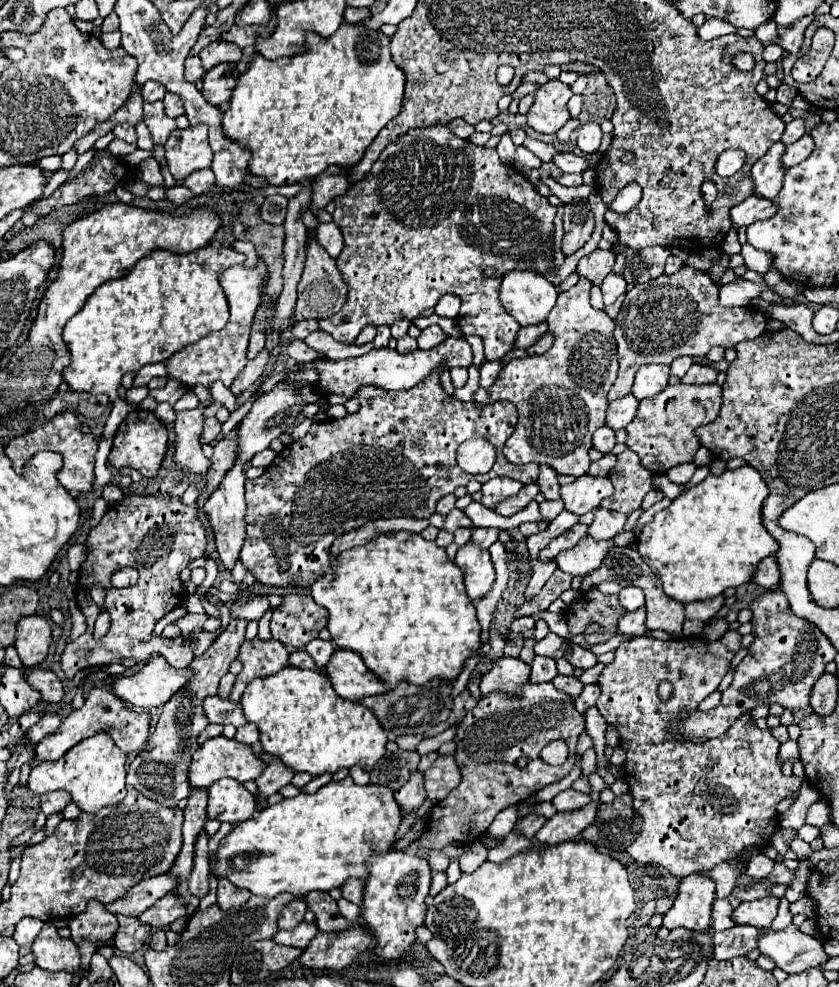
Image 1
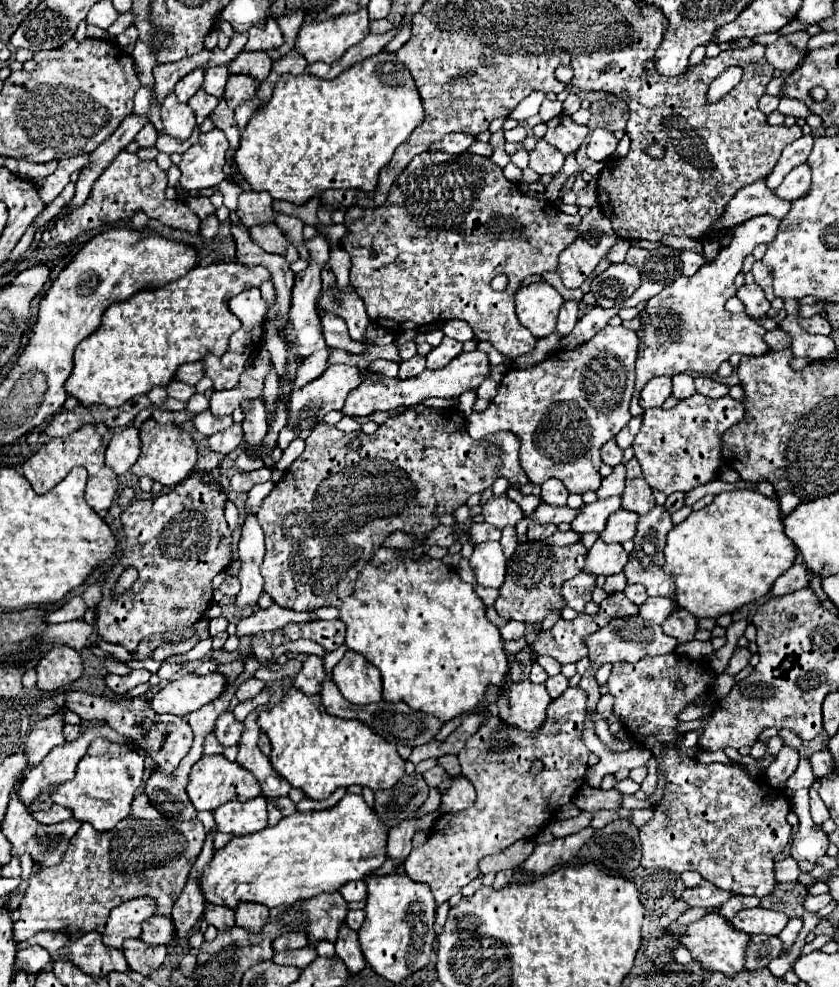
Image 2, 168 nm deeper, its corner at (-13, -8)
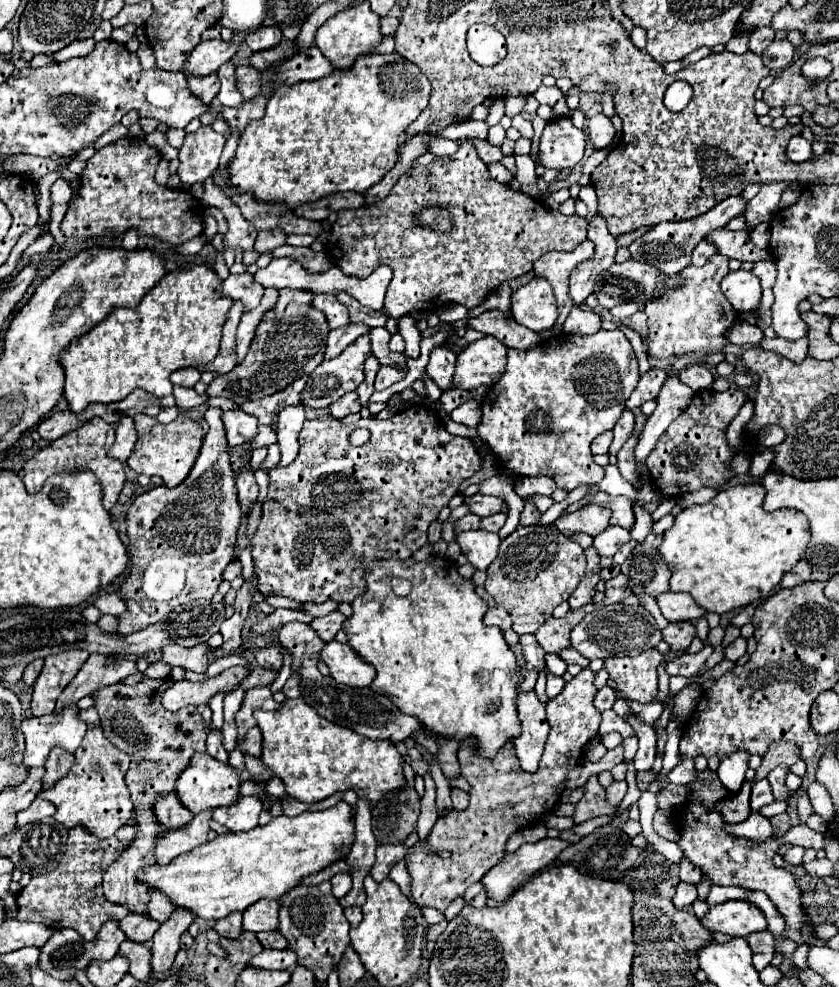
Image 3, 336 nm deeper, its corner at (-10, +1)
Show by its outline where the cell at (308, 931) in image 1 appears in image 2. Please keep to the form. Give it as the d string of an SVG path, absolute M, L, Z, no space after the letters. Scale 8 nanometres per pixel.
M306 945L306 947L302 947L302 949L294 949L294 951L290 951L290 953L286 953L286 951L276 953L276 955L274 955L274 963L280 963L280 965L296 965L296 967L304 969L304 967L308 967L316 957L318 957L316 949L314 949L312 945Z

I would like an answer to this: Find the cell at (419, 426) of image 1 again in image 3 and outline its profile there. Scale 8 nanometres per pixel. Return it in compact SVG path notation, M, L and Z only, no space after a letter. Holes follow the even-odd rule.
M423 402L417 404L409 404L407 408L399 410L393 418L387 420L375 420L375 418L361 418L359 422L347 426L341 424L339 420L331 418L329 414L319 416L315 420L305 420L303 430L299 432L299 456L295 458L295 462L291 462L289 466L277 466L275 470L269 470L269 494L267 494L267 502L263 504L263 516L261 522L253 534L253 564L255 564L255 572L257 572L257 588L261 594L265 596L287 596L293 598L297 602L325 602L325 600L337 600L337 602L353 602L357 596L361 596L365 592L365 570L367 564L373 564L375 560L405 560L411 558L411 554L421 548L427 542L427 528L433 520L437 520L441 508L445 508L449 504L449 500L457 494L459 484L465 478L471 478L479 466L481 466L481 458L475 450L475 446L467 440L467 438L459 438L459 436L451 436L445 430L445 424L435 416L433 408L429 408ZM357 428L367 428L371 432L371 438L367 444L363 446L351 446L349 442L349 434Z

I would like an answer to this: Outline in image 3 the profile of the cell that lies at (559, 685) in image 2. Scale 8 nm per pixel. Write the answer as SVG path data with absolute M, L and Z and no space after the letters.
M547 674L547 696L549 698L555 698L561 694L565 686L565 680L561 676L555 676L555 674Z

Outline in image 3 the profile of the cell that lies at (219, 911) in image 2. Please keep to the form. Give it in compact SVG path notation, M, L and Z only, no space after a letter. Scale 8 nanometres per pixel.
M233 912L233 914L229 914L227 918L217 920L217 922L215 922L215 930L217 930L217 934L223 936L223 938L229 938L229 940L239 938L239 934L243 932L241 912Z

